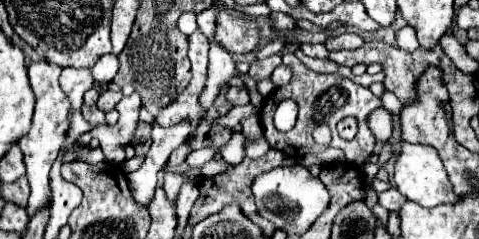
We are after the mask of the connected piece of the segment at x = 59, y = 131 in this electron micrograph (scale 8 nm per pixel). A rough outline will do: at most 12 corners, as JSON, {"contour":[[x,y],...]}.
{"contour":[[33,62],[31,130],[19,138],[31,196],[27,216],[49,206],[49,170],[65,138],[69,100],[61,68]]}

